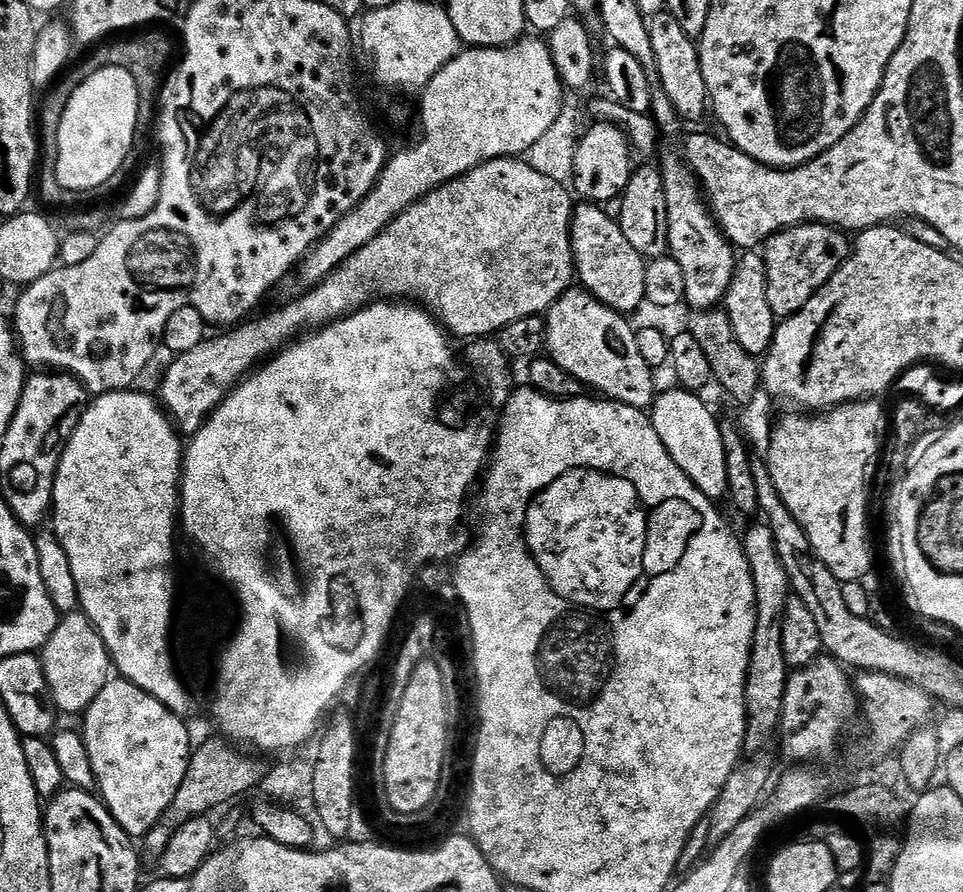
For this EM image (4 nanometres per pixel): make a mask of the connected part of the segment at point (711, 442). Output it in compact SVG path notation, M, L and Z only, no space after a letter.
M674 386L669 392L661 391L650 408L652 425L662 438L662 446L674 458L676 465L684 471L684 476L694 482L694 486L713 502L723 501L728 494L726 482L726 450L722 450L721 421L699 400L695 391L687 391Z

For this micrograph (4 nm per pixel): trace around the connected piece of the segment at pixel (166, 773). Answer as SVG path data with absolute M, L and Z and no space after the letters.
M123 678L109 679L108 685L83 713L82 720L82 735L92 762L94 782L100 786L98 792L104 805L112 811L112 817L128 836L147 837L148 831L158 823L162 814L166 814L170 802L174 802L174 794L178 794L182 778L186 778L188 763L194 751L187 726L180 721L183 719L177 713L170 711L158 698L146 694L146 690Z

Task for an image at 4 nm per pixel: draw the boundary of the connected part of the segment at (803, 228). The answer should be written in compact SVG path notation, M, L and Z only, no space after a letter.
M809 222L797 224L795 228L786 228L783 232L777 232L763 245L762 255L768 285L766 286L766 298L770 298L770 310L778 318L787 318L794 315L810 298L820 291L821 286L842 267L850 255L850 240L847 240L841 229L834 228L830 224L818 224Z

